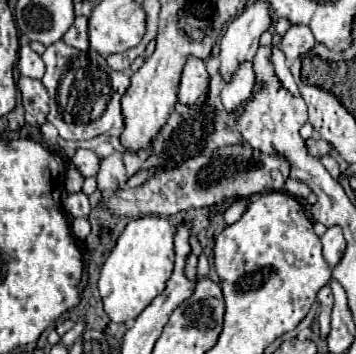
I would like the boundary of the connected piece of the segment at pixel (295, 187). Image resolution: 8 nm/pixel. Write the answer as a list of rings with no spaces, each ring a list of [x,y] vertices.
[[[288,180],[286,182],[286,188],[284,188],[288,194],[292,194],[292,196],[296,196],[298,200],[306,200],[308,198],[308,194],[310,194],[310,188],[306,186],[306,184],[302,184],[302,182],[298,182],[298,180]]]

